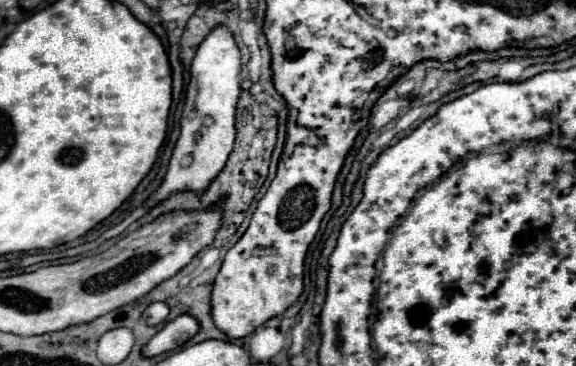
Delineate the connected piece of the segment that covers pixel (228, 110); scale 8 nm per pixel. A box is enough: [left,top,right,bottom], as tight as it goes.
[139,28,241,214]

